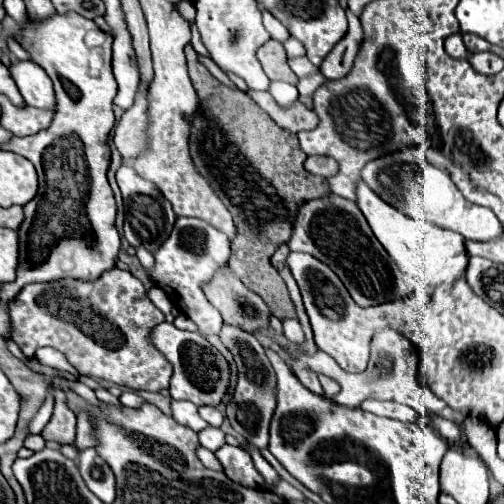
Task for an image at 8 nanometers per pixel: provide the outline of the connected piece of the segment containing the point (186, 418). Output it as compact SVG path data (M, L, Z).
M172 400L172 416L178 424L190 426L194 432L200 432L204 426L208 426L208 422L200 418L196 404L188 400Z

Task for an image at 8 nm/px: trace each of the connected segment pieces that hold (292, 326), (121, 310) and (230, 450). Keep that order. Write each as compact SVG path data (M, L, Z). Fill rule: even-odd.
M286 318L282 324L284 324L284 336L286 336L292 344L302 346L304 340L306 340L306 336L304 336L304 332L302 332L300 322L294 320L294 318Z
M110 270L96 282L58 280L48 284L28 284L8 304L8 312L10 336L20 346L24 356L32 356L42 346L52 346L60 350L80 374L86 374L90 378L102 378L120 386L128 386L132 390L150 392L160 392L170 386L172 366L148 340L148 330L164 322L164 314L150 302L142 282L126 270Z
M224 444L220 450L216 450L216 456L220 458L220 462L224 466L224 474L230 480L250 486L250 488L266 488L262 476L256 472L256 468L252 464L250 454L244 448Z

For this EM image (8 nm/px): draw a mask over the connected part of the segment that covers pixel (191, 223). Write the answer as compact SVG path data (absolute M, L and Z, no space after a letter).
M178 218L168 240L154 252L154 268L150 270L150 280L160 286L174 306L178 306L190 320L196 322L200 334L220 334L224 320L220 312L208 302L202 284L210 282L212 276L228 266L230 240L214 226L196 218Z

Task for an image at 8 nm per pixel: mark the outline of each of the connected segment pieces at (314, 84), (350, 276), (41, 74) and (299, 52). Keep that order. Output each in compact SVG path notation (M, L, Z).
M314 74L314 76L302 78L302 80L298 82L298 92L300 92L300 96L312 96L314 90L316 90L320 84L324 84L324 82L326 82L326 78L324 78L322 74Z
M332 194L332 200L334 204L326 196L320 200L310 200L304 206L300 206L292 238L288 240L290 250L312 254L314 258L328 264L336 272L336 276L344 282L346 290L350 292L350 296L358 306L374 306L374 304L396 300L400 292L398 292L398 280L394 274L398 270L394 266L394 260L388 256L384 246L372 234L356 202L344 200L336 194Z
M14 62L10 66L10 74L28 106L56 112L52 80L40 66L36 66L34 62Z
M288 38L288 40L284 42L284 50L286 50L286 56L288 56L290 60L304 56L304 46L302 46L296 38Z

